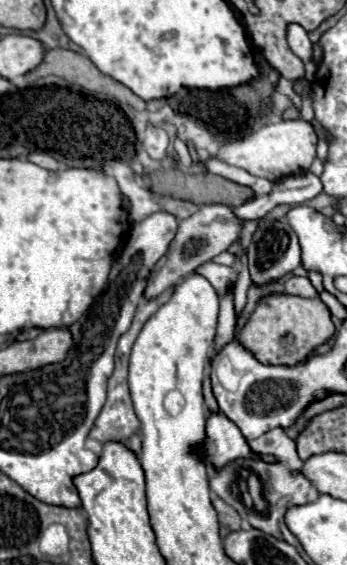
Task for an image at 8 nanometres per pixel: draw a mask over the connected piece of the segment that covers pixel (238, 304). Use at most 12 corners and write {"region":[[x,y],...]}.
{"region":[[240,257],[240,281],[234,287],[234,309],[242,313],[252,281],[246,257]]}

